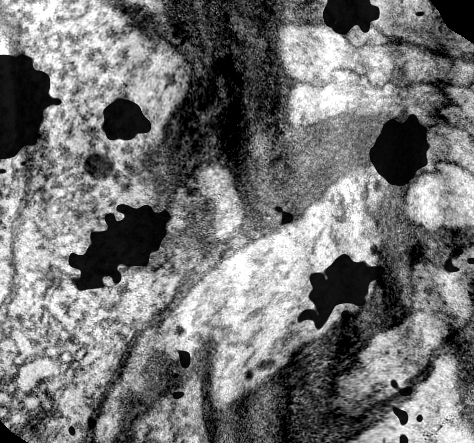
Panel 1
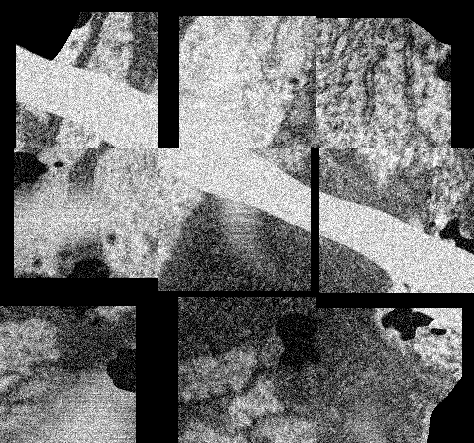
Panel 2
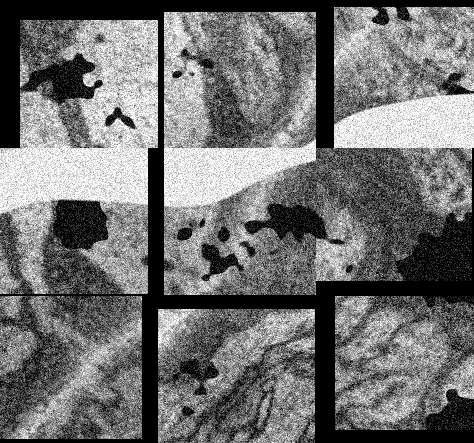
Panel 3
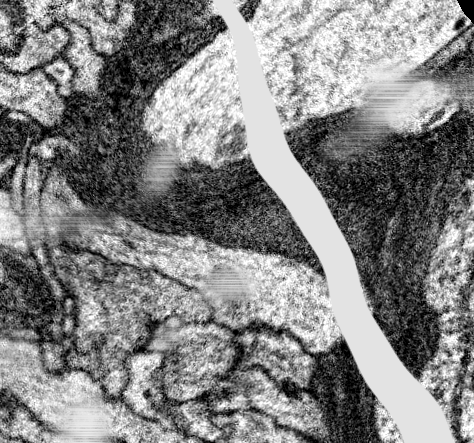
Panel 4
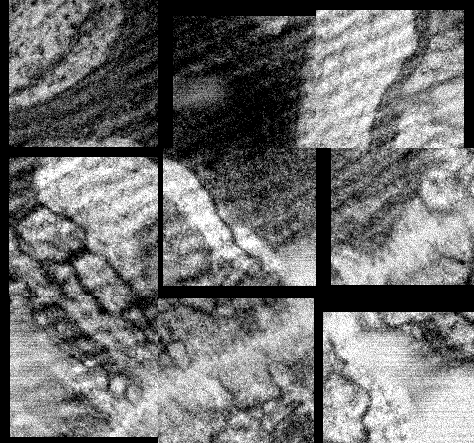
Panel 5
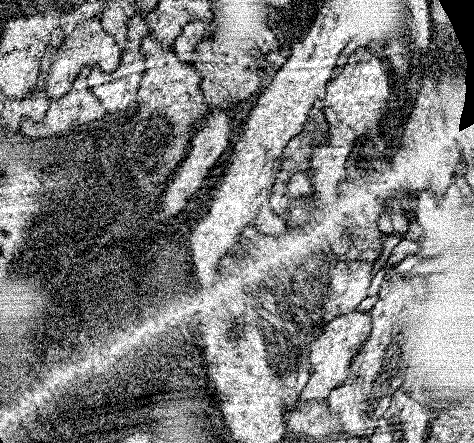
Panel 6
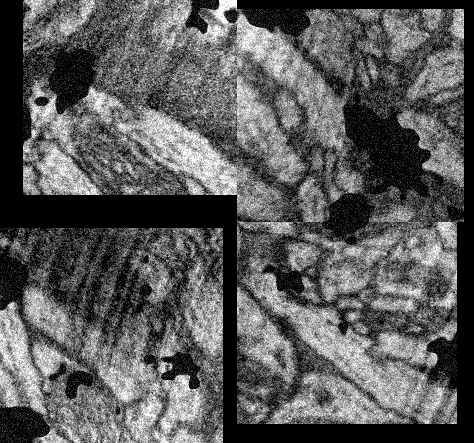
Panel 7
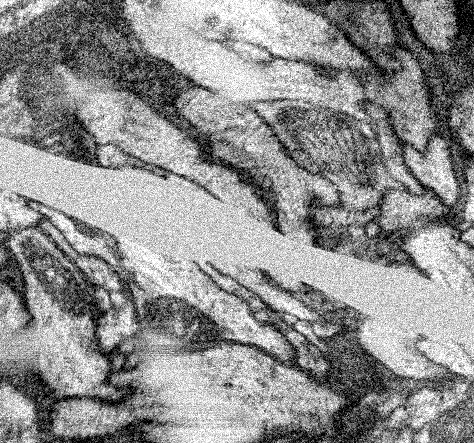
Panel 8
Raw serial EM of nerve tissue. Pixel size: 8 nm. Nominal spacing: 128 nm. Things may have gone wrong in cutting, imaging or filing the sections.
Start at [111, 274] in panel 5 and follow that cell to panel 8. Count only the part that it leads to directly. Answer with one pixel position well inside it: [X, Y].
[7, 211]

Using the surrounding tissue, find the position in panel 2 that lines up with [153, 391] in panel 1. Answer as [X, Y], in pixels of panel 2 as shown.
[293, 35]

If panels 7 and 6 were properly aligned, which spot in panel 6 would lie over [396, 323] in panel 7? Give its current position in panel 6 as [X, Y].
[393, 216]

